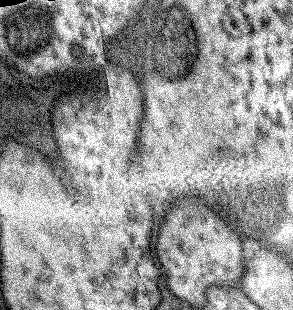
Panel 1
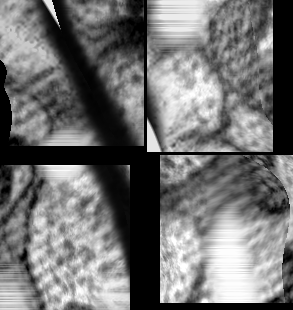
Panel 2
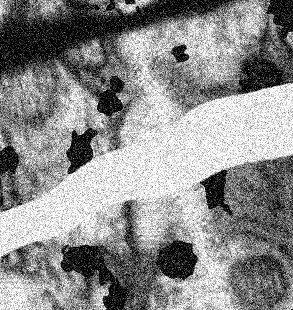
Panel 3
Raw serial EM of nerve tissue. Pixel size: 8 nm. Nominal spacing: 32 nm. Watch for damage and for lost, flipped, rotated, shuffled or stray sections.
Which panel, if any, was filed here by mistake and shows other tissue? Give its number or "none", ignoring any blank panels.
none

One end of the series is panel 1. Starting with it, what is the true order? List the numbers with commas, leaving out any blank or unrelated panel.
1, 2, 3

